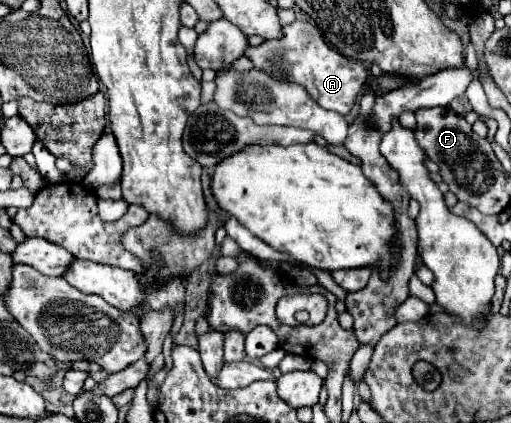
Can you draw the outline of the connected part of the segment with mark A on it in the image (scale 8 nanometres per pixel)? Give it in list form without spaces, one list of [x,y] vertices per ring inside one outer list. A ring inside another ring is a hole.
[[[296,20],[294,24],[284,26],[280,38],[264,40],[260,46],[248,46],[244,56],[254,62],[256,70],[264,70],[276,80],[302,86],[308,96],[312,96],[322,108],[334,110],[342,116],[350,114],[356,96],[360,94],[366,82],[366,68],[360,62],[348,60],[336,50],[328,48],[318,26],[310,22]]]

